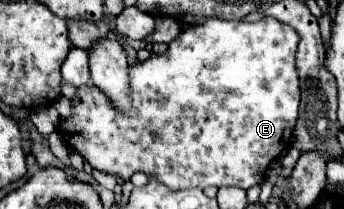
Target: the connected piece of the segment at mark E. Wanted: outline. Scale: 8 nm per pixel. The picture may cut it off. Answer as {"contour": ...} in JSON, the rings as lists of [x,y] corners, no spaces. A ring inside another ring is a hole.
{"contour":[[[263,17],[255,23],[245,23],[245,21],[227,21],[227,19],[207,19],[207,23],[203,25],[193,25],[185,31],[181,31],[181,35],[177,39],[173,39],[167,47],[165,53],[161,55],[151,55],[147,61],[139,61],[135,65],[129,67],[129,87],[131,87],[131,111],[123,113],[117,111],[111,103],[111,99],[99,91],[93,83],[81,85],[75,93],[75,97],[71,99],[71,107],[73,107],[73,117],[71,119],[63,119],[59,121],[57,131],[63,135],[65,143],[71,145],[73,149],[77,149],[85,161],[89,161],[89,165],[97,171],[103,173],[113,173],[117,177],[121,177],[123,181],[129,181],[135,173],[145,173],[155,177],[159,183],[167,185],[173,191],[181,191],[181,189],[191,189],[191,187],[199,187],[205,189],[209,185],[215,187],[239,187],[239,189],[249,189],[257,183],[265,181],[265,171],[271,167],[271,163],[277,161],[277,157],[281,157],[289,145],[291,145],[291,133],[297,121],[297,109],[299,109],[299,79],[297,79],[297,71],[295,71],[295,53],[297,53],[297,43],[299,43],[299,35],[293,27],[273,19],[273,17]]]}

